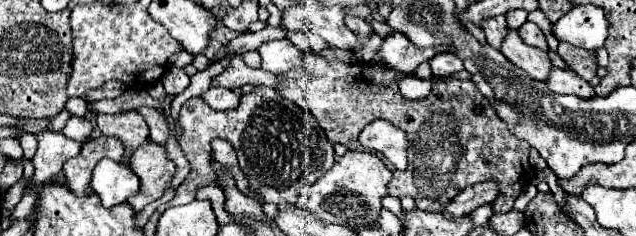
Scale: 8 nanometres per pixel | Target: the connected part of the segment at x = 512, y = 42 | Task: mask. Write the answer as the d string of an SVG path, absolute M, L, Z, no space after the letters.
M517 30L507 32L507 36L503 38L503 44L501 44L501 52L507 60L511 60L517 68L525 70L531 78L545 82L545 76L551 70L551 62L547 58L547 52L525 44L519 38Z

